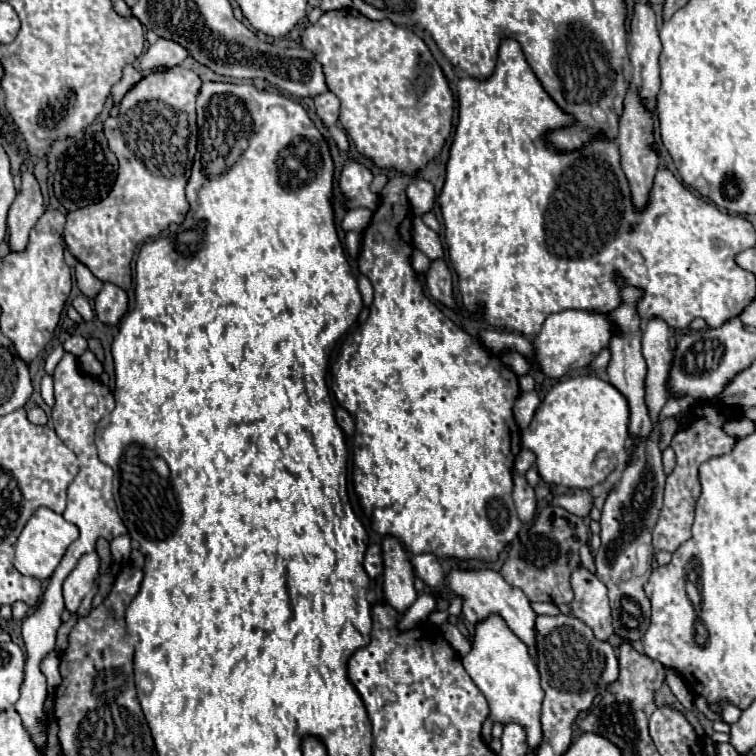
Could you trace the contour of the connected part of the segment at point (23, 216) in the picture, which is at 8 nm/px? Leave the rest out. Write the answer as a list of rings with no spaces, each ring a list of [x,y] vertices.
[[[22,165],[22,187],[10,205],[8,227],[10,227],[10,251],[22,251],[28,243],[28,233],[34,223],[46,211],[40,185],[32,173],[30,165]]]

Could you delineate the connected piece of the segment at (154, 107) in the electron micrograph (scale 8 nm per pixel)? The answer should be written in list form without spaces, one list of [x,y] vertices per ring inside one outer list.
[[[172,67],[164,73],[150,73],[138,85],[134,85],[120,103],[120,113],[116,117],[118,127],[110,131],[110,117],[104,121],[104,133],[108,137],[110,149],[118,157],[118,177],[110,195],[96,205],[72,211],[66,215],[64,239],[70,253],[80,259],[98,279],[104,283],[110,281],[122,289],[130,289],[130,263],[138,245],[146,239],[160,235],[168,225],[182,223],[190,209],[186,201],[186,183],[190,179],[192,161],[198,145],[198,127],[196,127],[196,97],[200,91],[200,77],[184,67]]]

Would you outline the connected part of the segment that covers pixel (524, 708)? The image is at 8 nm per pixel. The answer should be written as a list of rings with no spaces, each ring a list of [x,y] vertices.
[[[490,615],[486,623],[478,623],[476,635],[472,641],[472,651],[462,657],[464,669],[476,683],[476,687],[484,693],[488,701],[488,717],[482,725],[482,737],[490,743],[490,731],[494,723],[516,723],[526,731],[530,747],[542,743],[542,729],[540,729],[540,709],[544,691],[540,687],[540,673],[536,663],[530,659],[526,645],[498,619],[498,615]]]

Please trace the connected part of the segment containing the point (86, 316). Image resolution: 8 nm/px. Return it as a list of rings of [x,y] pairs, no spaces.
[[[80,295],[80,297],[76,297],[76,299],[72,301],[72,305],[74,305],[74,309],[82,315],[84,321],[92,321],[94,311],[92,311],[92,305],[90,305],[90,299],[88,299],[88,297]]]

